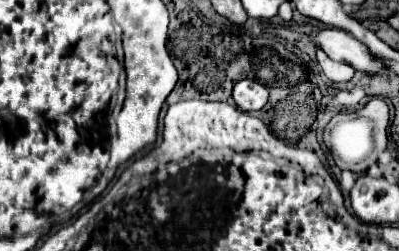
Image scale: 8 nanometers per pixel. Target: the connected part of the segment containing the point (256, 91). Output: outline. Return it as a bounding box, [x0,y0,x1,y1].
[233,79,267,111]

